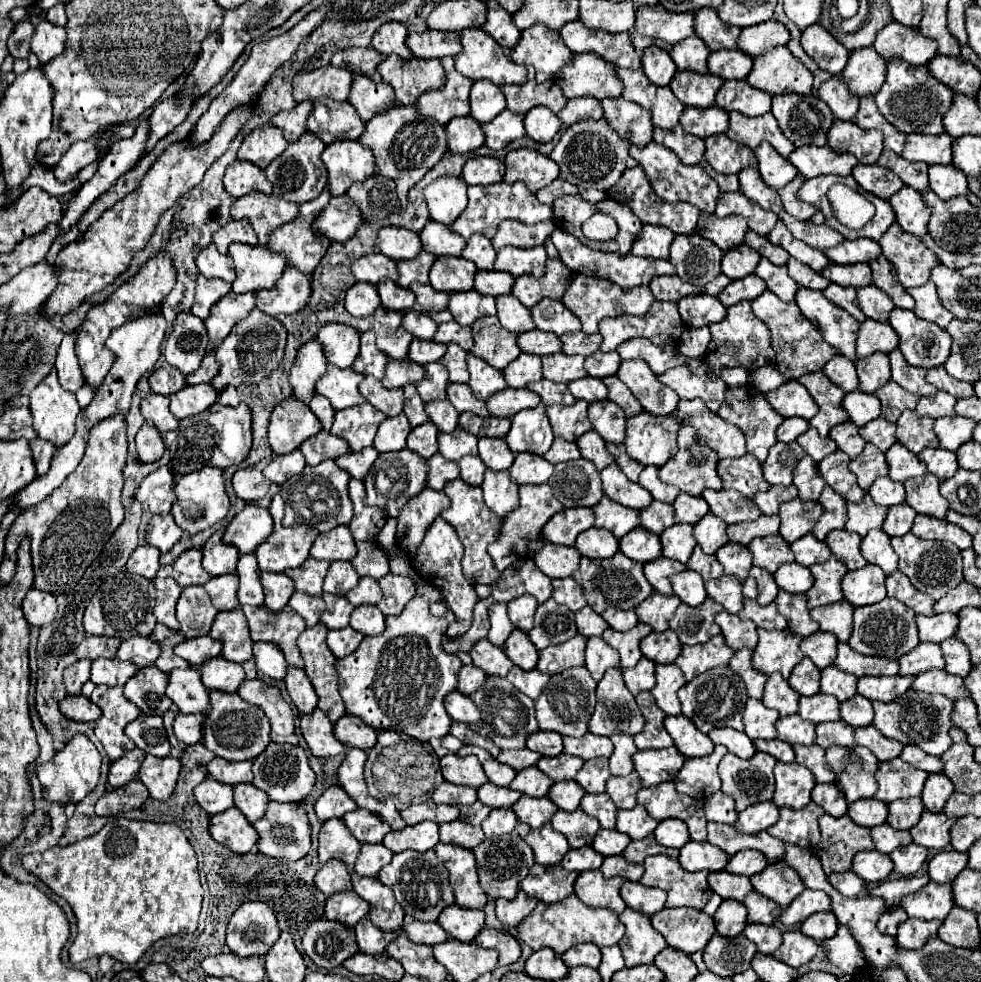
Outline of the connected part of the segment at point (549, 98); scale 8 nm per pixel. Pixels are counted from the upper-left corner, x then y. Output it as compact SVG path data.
M529 69L527 83L505 85L501 87L501 91L507 99L507 109L513 113L521 113L521 115L537 105L543 105L551 109L553 113L559 113L567 105L567 99L561 95L561 87L557 87L555 81L537 83L533 69Z

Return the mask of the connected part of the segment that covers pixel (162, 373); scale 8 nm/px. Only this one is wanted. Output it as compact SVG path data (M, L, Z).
M163 365L149 375L149 385L151 385L153 393L171 395L171 393L177 393L179 389L185 387L185 377L175 367Z

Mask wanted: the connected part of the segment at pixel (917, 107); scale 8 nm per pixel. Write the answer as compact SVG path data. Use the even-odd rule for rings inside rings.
M891 59L887 67L887 79L883 87L875 93L875 103L883 117L903 133L925 133L925 135L941 135L943 115L951 107L953 91L937 81L925 65L913 67L903 59Z

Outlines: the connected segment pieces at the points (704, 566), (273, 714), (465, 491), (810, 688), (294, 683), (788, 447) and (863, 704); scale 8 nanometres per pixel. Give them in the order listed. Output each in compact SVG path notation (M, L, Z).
M699 545L695 547L693 555L689 557L687 567L693 569L693 571L697 571L705 581L717 579L717 577L721 577L721 573L723 573L723 567L721 567L721 563L717 561L717 557L715 557L715 555L705 555Z
M249 679L241 683L237 695L265 711L265 715L271 721L273 743L297 745L297 735L293 727L293 711L289 703L281 697L281 691L277 685L265 683L261 679Z
M455 479L451 483L445 485L445 495L451 499L451 505L449 509L445 509L441 513L441 517L451 525L451 517L463 517L455 523L455 531L459 535L459 541L463 543L465 547L465 555L463 555L463 575L465 579L471 583L471 585L477 585L477 583L493 583L493 579L497 579L499 571L497 567L493 565L489 553L487 553L487 543L495 541L501 533L501 523L493 517L493 511L483 503L483 491L481 487L473 487L473 485L465 485L465 481L461 479Z
M803 657L803 661L793 669L789 677L789 685L799 695L815 695L819 693L819 677L821 677L819 667L813 665L809 657Z
M287 667L285 687L287 687L289 697L301 715L307 715L317 707L317 693L315 693L315 689L303 669Z
M777 443L763 463L763 475L771 485L791 485L793 469L805 457L799 443Z
M855 695L839 705L841 719L851 725L851 727L867 727L873 721L873 707L871 701L865 699L863 695Z

